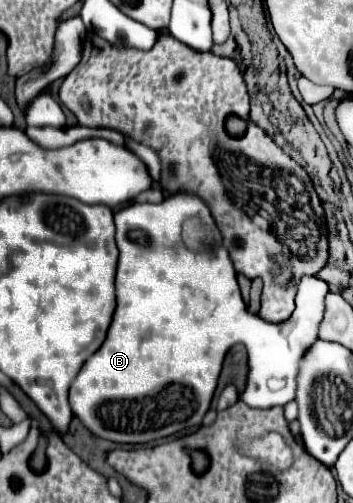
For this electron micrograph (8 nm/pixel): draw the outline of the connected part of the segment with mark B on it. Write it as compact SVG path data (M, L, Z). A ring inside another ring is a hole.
M189 192L167 196L159 204L129 204L115 212L119 248L115 282L117 308L103 346L83 364L69 390L73 414L99 438L121 444L145 444L199 426L209 410L227 350L245 340L249 374L239 399L253 408L285 406L295 400L299 362L313 346L315 338L319 338L317 334L325 316L325 296L329 294L329 286L319 278L303 276L297 288L297 308L293 316L287 322L279 322L279 326L261 322L257 316L249 314L243 304L237 272L227 248L219 246L213 254L211 250L195 252L181 242L181 226L185 218L197 216L199 212L209 212L209 208L197 194Z

